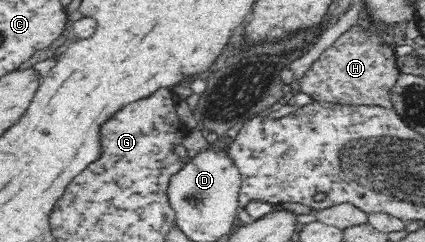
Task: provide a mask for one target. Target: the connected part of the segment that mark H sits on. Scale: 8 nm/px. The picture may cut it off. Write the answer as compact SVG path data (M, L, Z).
M352 25L312 62L297 86L316 102L393 108L389 94L400 73L394 53L388 38L382 39L362 25Z

